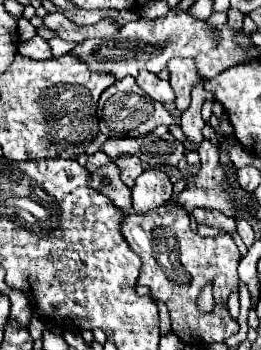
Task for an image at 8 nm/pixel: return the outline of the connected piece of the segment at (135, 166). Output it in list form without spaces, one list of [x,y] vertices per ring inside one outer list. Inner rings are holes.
[[[129,154],[117,158],[115,164],[119,166],[119,170],[121,170],[121,178],[125,180],[125,184],[127,184],[129,188],[133,188],[137,176],[143,172],[143,164],[137,162],[137,158],[135,158],[135,156],[129,156]]]

